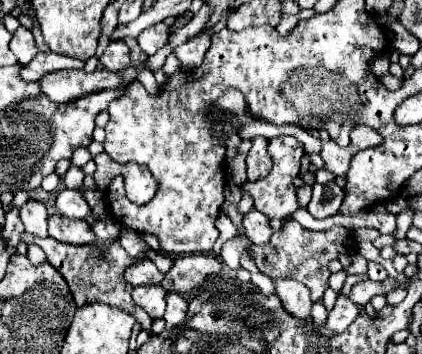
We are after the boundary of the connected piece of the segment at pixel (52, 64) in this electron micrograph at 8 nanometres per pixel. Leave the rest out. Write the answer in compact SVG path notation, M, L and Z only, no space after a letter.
M38 53L28 65L24 65L24 69L20 71L20 77L24 81L38 81L44 73L52 73L58 69L82 69L84 63L80 61L72 61L72 57L58 55L58 53Z

